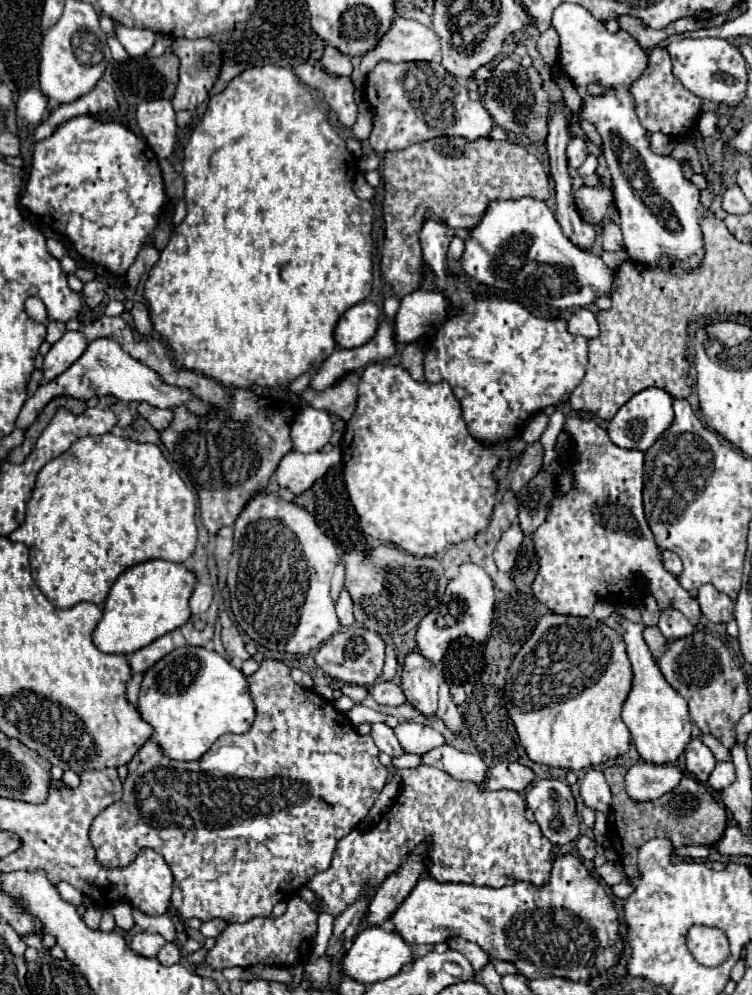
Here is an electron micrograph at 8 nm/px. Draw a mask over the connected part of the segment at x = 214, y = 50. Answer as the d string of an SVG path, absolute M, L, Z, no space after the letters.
M175 39L171 45L171 51L181 61L179 83L177 83L177 91L173 97L173 109L175 111L195 111L195 107L207 99L207 93L217 79L217 73L221 67L219 43L211 39Z

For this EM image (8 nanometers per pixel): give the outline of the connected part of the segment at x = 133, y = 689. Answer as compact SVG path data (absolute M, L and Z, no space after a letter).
M133 675L133 677L129 679L129 683L127 683L127 701L129 701L131 705L137 703L137 695L139 695L141 679L143 679L143 675Z

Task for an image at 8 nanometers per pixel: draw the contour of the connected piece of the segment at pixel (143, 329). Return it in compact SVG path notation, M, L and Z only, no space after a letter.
M135 303L135 307L131 309L131 317L135 321L135 329L141 335L149 335L153 331L153 325L151 325L151 319L149 319L149 311L147 311L145 303Z

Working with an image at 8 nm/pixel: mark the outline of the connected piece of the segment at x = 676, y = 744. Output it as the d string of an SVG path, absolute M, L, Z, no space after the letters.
M647 597L645 603L641 605L641 613L643 613L643 623L631 623L627 619L621 619L625 629L623 639L627 645L627 655L633 665L633 687L623 705L623 721L631 731L639 755L647 763L657 763L657 765L675 763L679 755L685 751L687 743L691 741L691 717L689 717L687 701L667 683L643 639L643 629L649 625L657 625L659 619L659 607L655 599Z

